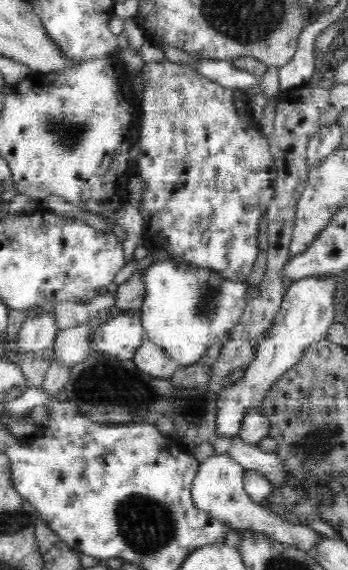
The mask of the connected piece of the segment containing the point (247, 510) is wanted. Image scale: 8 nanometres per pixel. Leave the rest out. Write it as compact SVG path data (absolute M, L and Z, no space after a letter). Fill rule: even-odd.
M214 453L198 467L196 477L192 481L192 500L201 511L208 511L213 519L228 523L234 530L241 531L252 528L255 531L267 533L273 540L288 543L301 548L303 551L313 552L314 545L322 535L309 526L293 525L277 517L259 503L255 503L244 490L245 468L237 463L231 455L217 455Z

